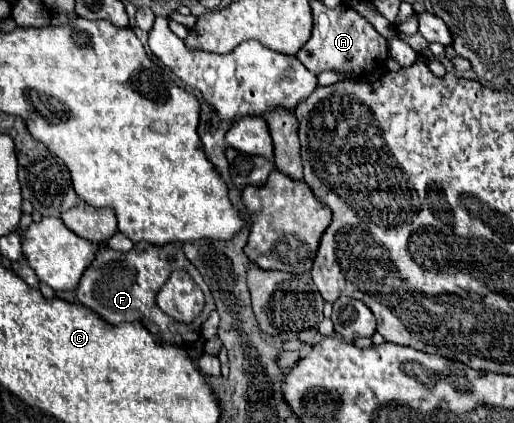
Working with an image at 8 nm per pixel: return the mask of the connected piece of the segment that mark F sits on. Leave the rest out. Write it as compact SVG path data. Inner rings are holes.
M101 243L97 253L95 253L95 259L89 263L85 273L81 275L81 281L75 289L77 299L85 307L89 307L97 315L101 315L105 321L109 321L111 325L119 325L123 321L143 321L143 325L151 333L161 335L165 341L173 341L177 345L191 347L201 337L201 325L209 317L209 313L215 309L215 301L213 301L213 295L211 295L209 287L205 285L201 273L191 265L191 261L185 259L185 265L181 265L181 253L179 251L181 249L177 245L149 247L149 243L135 243L131 251L121 253L121 251L115 251L109 245ZM181 267L185 267L185 271L197 281L197 285L205 293L205 307L193 323L179 323L179 321L171 319L155 303L155 297L157 297L159 289L165 285L165 281L169 279L169 275L175 269L181 269Z

